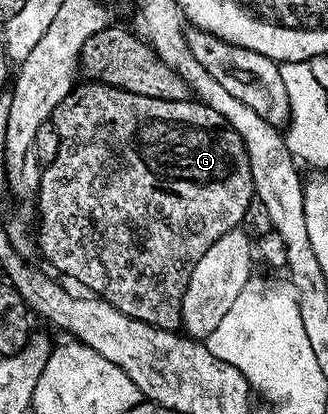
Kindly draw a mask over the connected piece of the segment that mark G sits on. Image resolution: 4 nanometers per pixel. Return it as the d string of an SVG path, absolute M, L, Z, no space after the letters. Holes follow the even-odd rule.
M96 81L74 86L51 122L59 133L59 153L55 161L44 164L35 200L41 218L41 228L35 231L39 255L41 251L55 270L82 283L86 292L107 300L127 317L177 331L191 269L223 233L240 228L243 213L255 198L243 137L203 102L143 97ZM61 223L77 239L61 243Z

